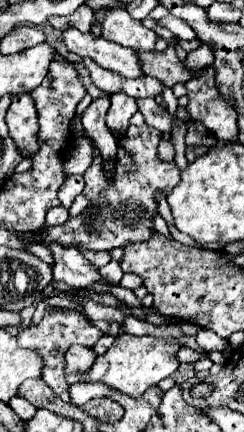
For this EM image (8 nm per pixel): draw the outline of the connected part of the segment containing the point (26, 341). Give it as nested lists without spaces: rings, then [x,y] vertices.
[[[46,310],[44,312],[44,318],[38,322],[38,324],[32,324],[26,328],[26,332],[20,332],[16,338],[18,338],[18,344],[24,346],[24,348],[34,348],[34,352],[38,352],[38,356],[44,360],[44,372],[42,372],[42,380],[64,400],[64,402],[70,402],[70,396],[68,396],[68,384],[64,380],[64,352],[74,346],[74,344],[82,344],[82,346],[94,346],[100,336],[104,336],[98,328],[94,328],[88,318],[78,312],[78,310]]]

